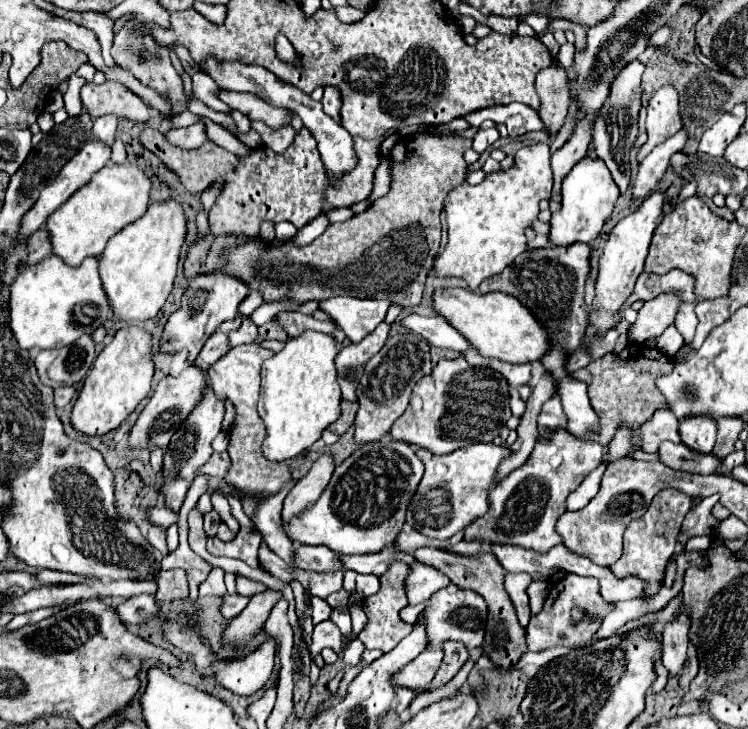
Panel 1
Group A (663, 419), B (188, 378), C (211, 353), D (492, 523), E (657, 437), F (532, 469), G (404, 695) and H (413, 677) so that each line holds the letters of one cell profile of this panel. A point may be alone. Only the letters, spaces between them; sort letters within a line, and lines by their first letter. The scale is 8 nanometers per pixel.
A E
B
C
D F
G
H

